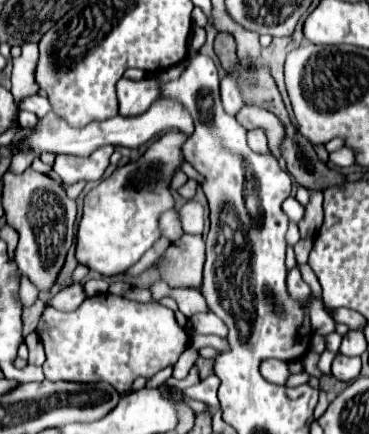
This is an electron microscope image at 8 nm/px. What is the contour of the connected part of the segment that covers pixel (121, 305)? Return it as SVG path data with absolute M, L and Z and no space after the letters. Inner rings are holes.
M116 295L88 297L76 311L58 311L46 305L36 335L46 349L44 375L48 381L108 381L126 393L136 377L152 377L176 363L188 347L188 335L178 327L174 311L158 303L136 303Z

